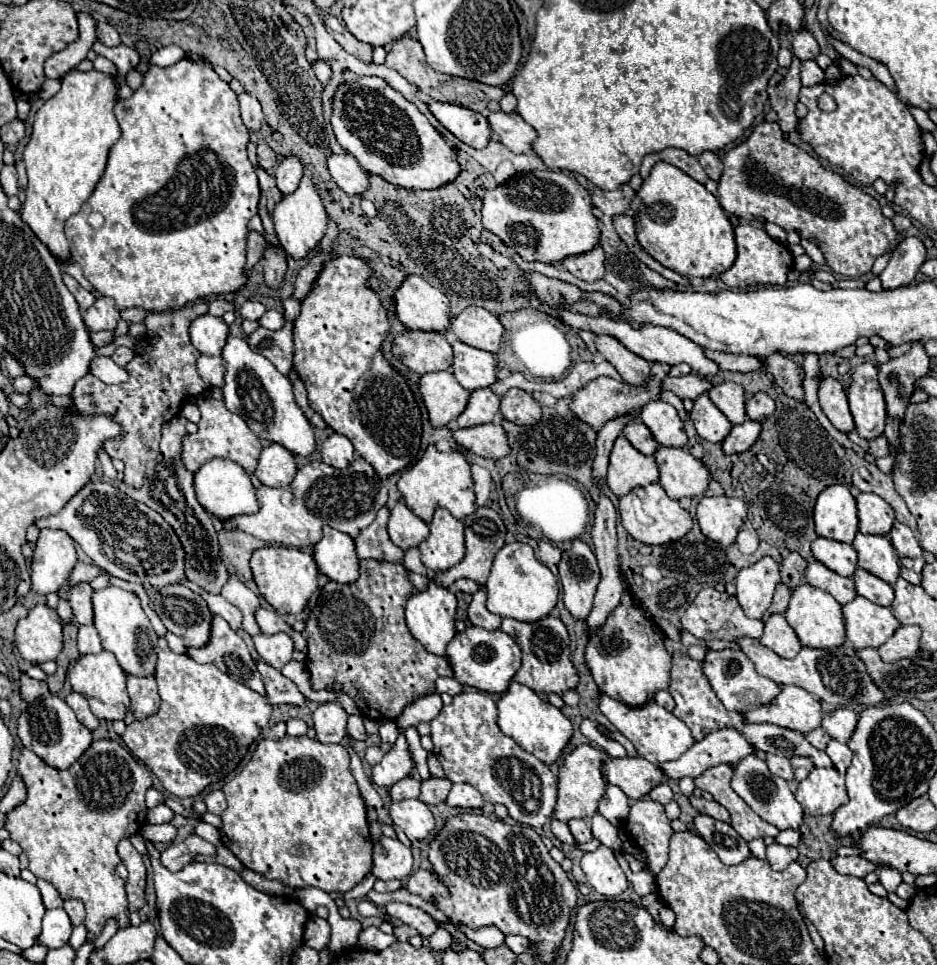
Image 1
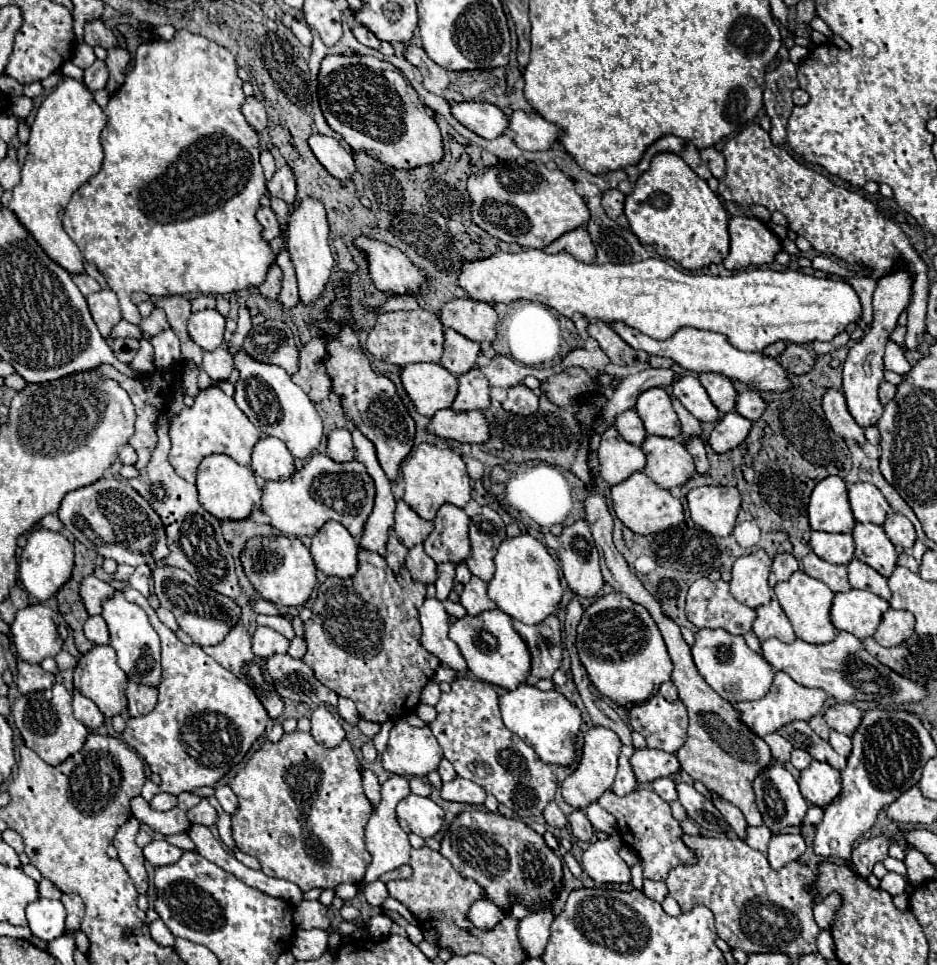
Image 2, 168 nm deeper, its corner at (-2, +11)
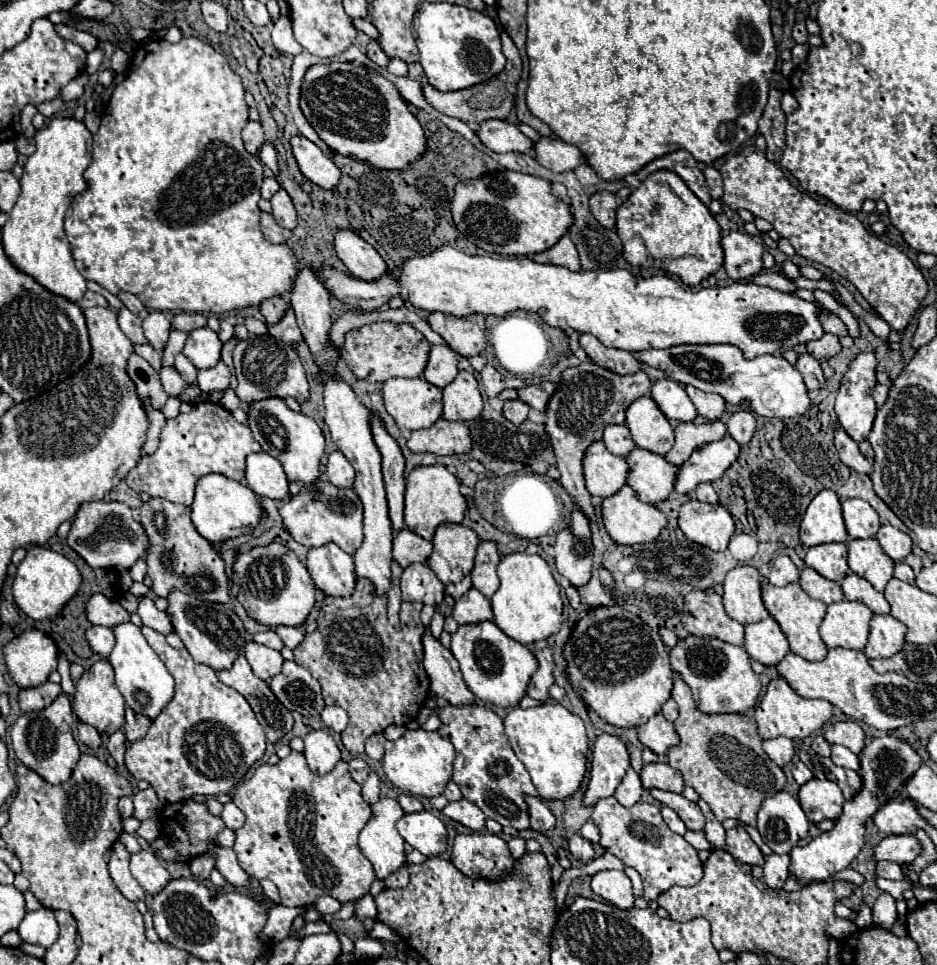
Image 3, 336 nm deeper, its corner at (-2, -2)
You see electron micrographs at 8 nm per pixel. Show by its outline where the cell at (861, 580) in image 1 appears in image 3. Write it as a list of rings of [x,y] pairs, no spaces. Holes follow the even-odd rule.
[[[849,572],[843,580],[841,580],[841,590],[845,594],[847,600],[855,600],[855,602],[863,602],[867,608],[871,608],[871,612],[875,614],[889,614],[889,602],[885,600],[885,596],[881,592],[877,592],[865,578],[859,578],[857,574]]]

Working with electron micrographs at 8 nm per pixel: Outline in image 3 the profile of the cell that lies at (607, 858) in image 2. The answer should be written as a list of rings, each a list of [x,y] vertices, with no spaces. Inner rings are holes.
[[[603,870],[597,872],[591,880],[591,888],[595,894],[599,894],[603,900],[611,902],[613,906],[621,910],[633,908],[633,892],[631,892],[631,880],[623,870]]]

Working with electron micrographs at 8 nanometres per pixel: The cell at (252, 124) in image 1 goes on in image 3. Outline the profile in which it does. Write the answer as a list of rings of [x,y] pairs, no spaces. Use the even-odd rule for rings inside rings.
[[[249,122],[243,128],[243,142],[245,142],[245,150],[249,154],[259,154],[261,146],[263,146],[263,128],[259,122]]]

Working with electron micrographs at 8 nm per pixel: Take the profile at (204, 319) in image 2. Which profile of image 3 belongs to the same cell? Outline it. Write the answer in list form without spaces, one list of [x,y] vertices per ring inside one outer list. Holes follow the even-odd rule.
[[[197,328],[189,334],[183,354],[193,362],[195,368],[213,368],[221,358],[221,340],[217,332],[205,328]]]

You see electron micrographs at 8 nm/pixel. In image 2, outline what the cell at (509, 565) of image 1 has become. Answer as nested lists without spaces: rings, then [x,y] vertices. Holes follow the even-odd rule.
[[[531,535],[509,537],[499,545],[495,555],[495,575],[489,581],[489,597],[503,613],[521,623],[535,625],[557,609],[561,595],[563,589],[559,585],[559,565],[549,555],[545,545]]]

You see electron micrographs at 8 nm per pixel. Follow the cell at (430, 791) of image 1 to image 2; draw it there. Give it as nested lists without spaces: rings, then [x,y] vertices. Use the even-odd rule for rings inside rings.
[[[413,777],[409,783],[411,783],[411,793],[415,793],[415,795],[423,795],[423,797],[429,797],[429,795],[431,795],[433,785],[427,783],[423,777]]]

